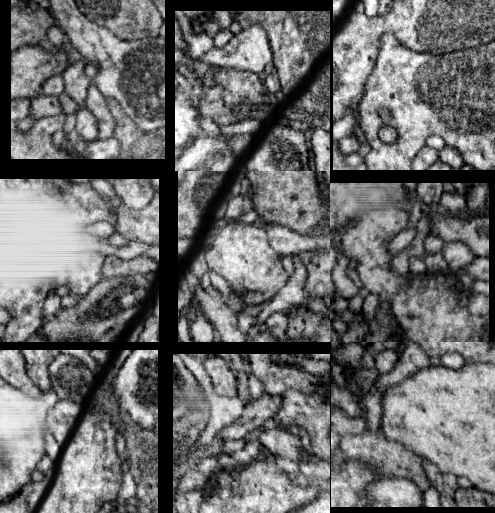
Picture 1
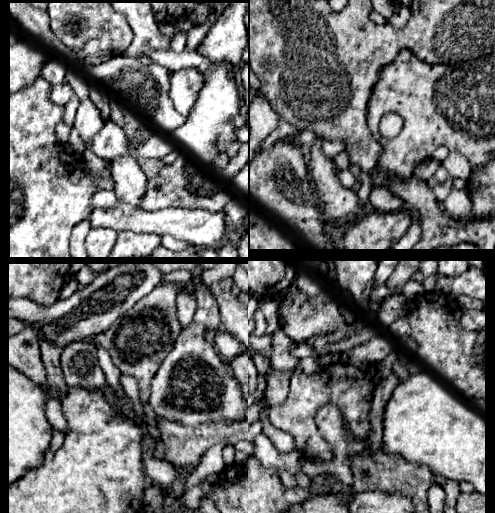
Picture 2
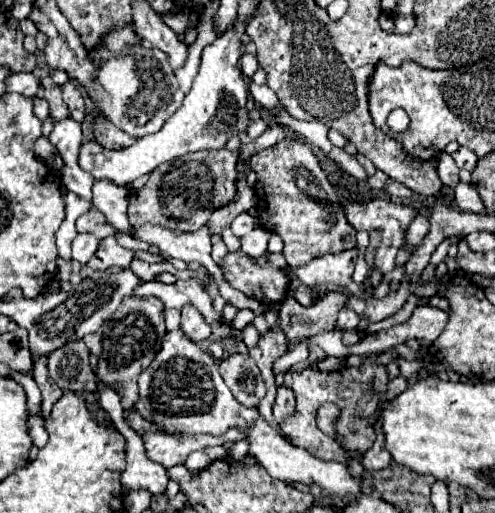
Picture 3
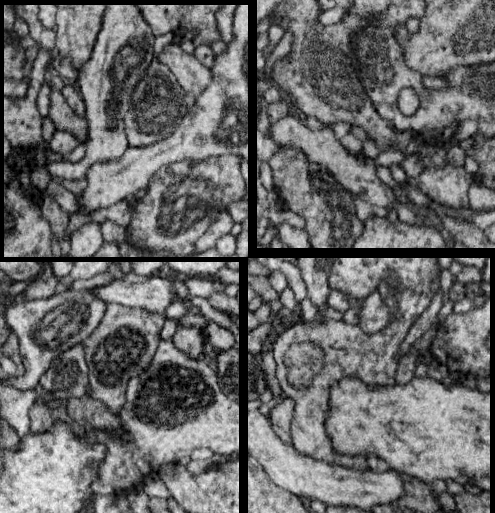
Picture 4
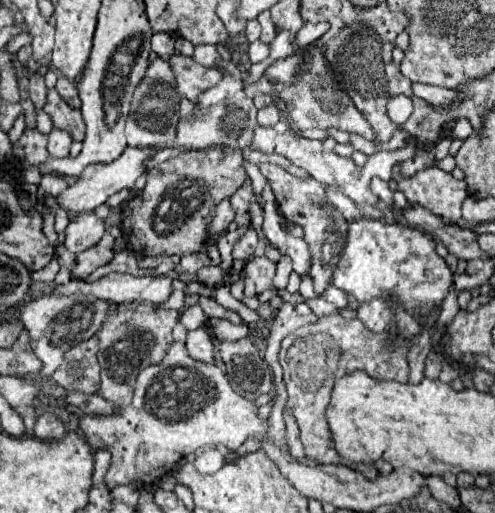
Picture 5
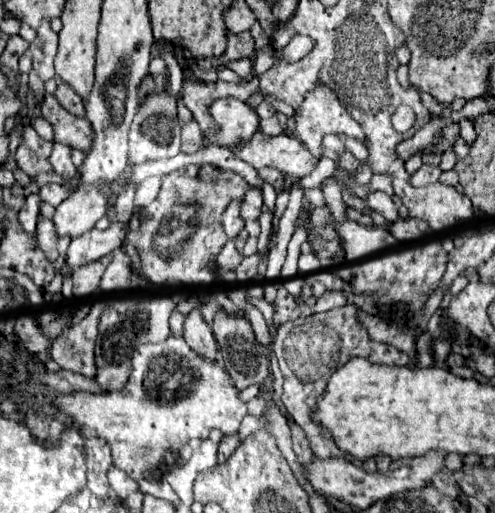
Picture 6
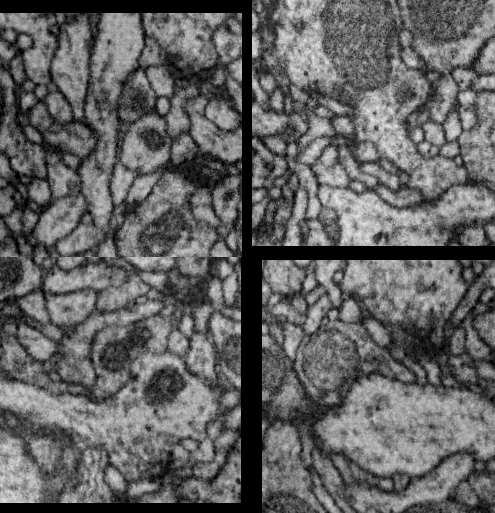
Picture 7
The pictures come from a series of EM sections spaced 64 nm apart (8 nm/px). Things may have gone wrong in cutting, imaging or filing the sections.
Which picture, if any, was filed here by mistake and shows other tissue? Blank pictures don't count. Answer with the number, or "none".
none

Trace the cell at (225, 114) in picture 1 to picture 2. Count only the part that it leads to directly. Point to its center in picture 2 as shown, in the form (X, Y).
(184, 84)

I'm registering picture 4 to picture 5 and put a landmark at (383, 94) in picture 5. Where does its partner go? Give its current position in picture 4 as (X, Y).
(392, 85)

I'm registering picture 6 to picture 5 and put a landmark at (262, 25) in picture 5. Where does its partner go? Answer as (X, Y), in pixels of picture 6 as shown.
(264, 34)

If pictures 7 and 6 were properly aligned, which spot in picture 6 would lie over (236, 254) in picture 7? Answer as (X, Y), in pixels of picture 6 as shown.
(246, 258)

